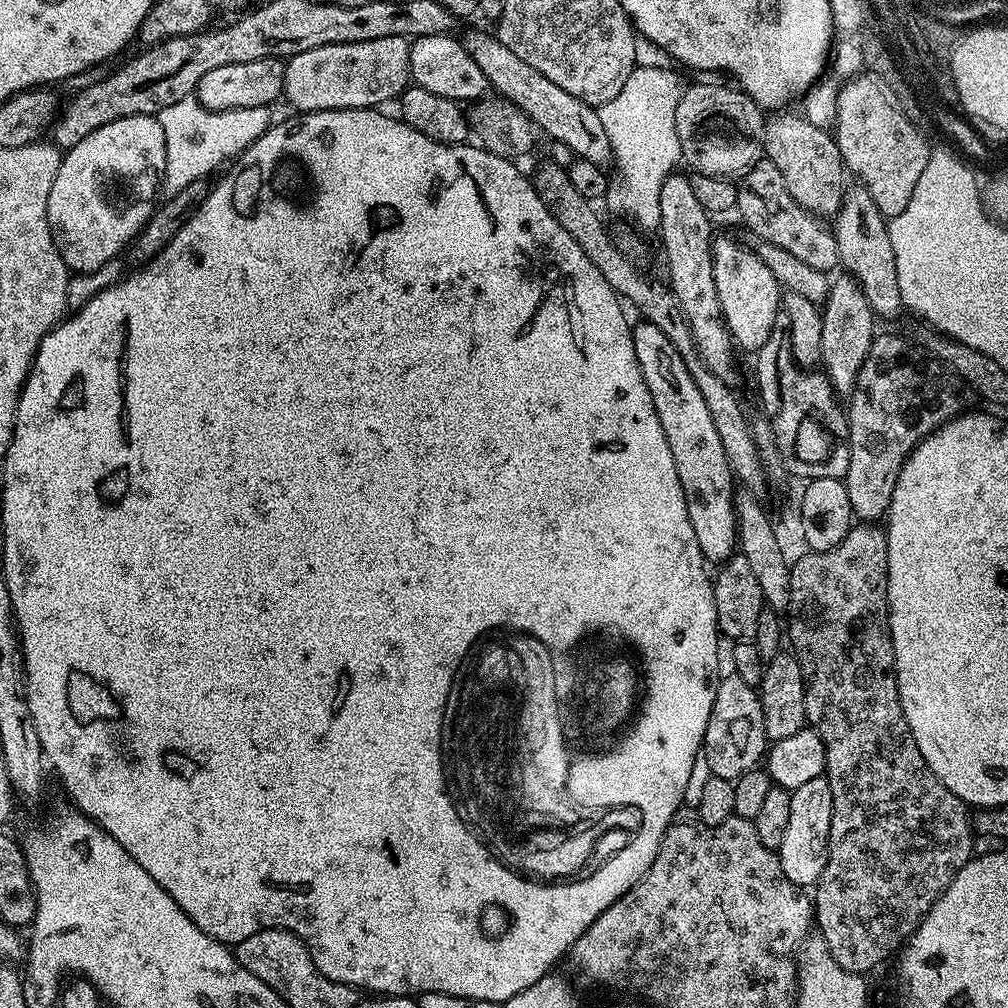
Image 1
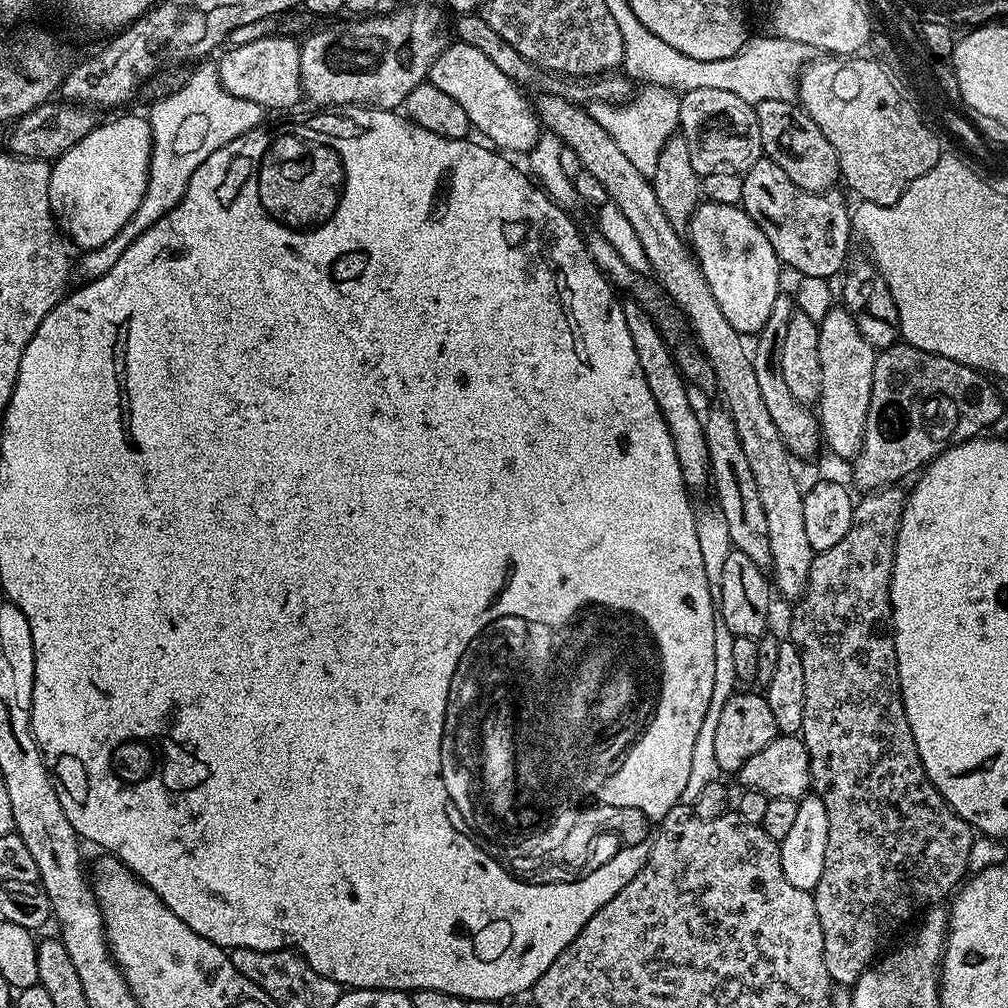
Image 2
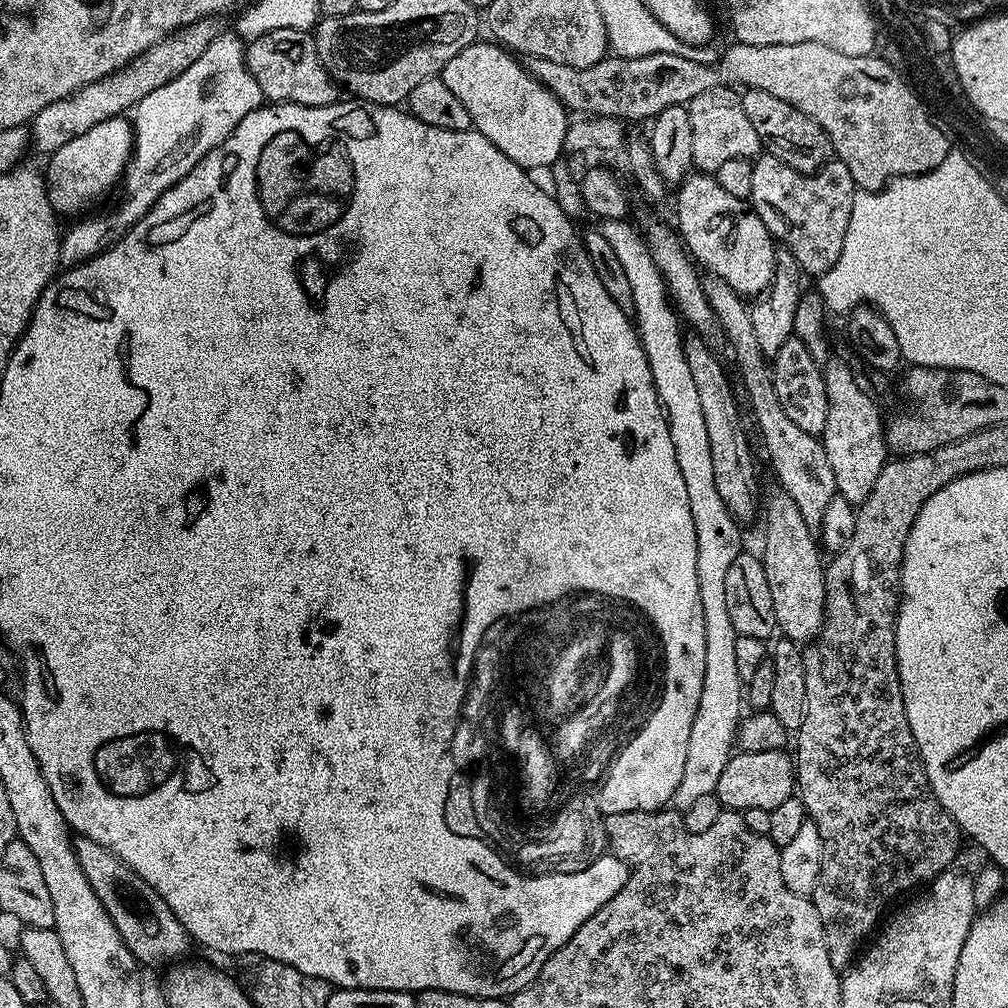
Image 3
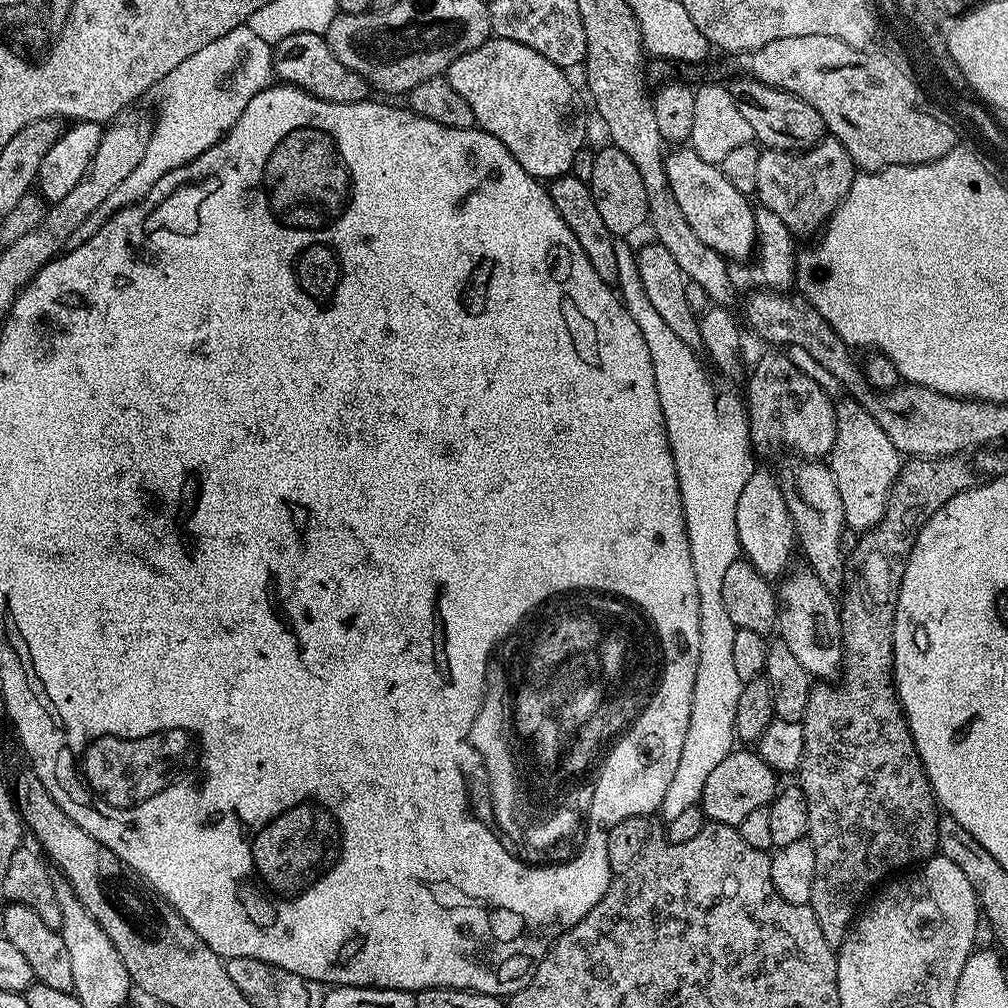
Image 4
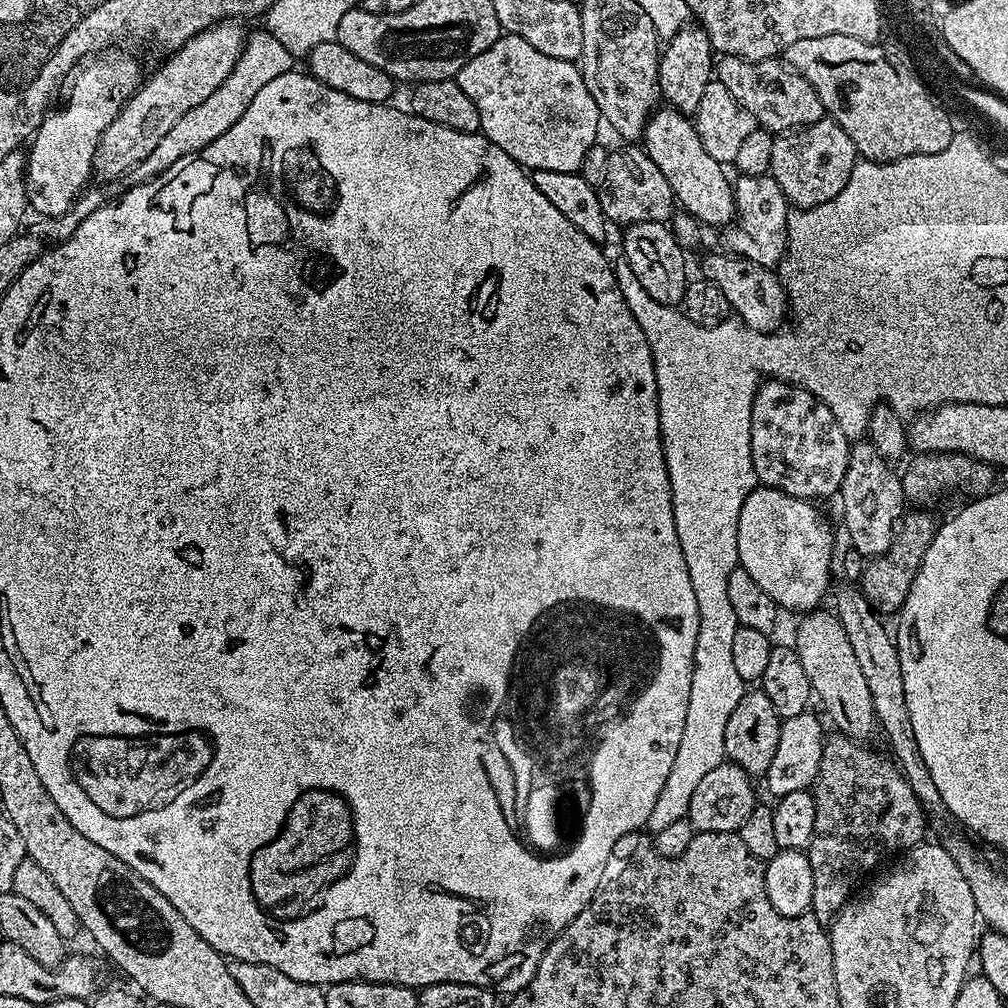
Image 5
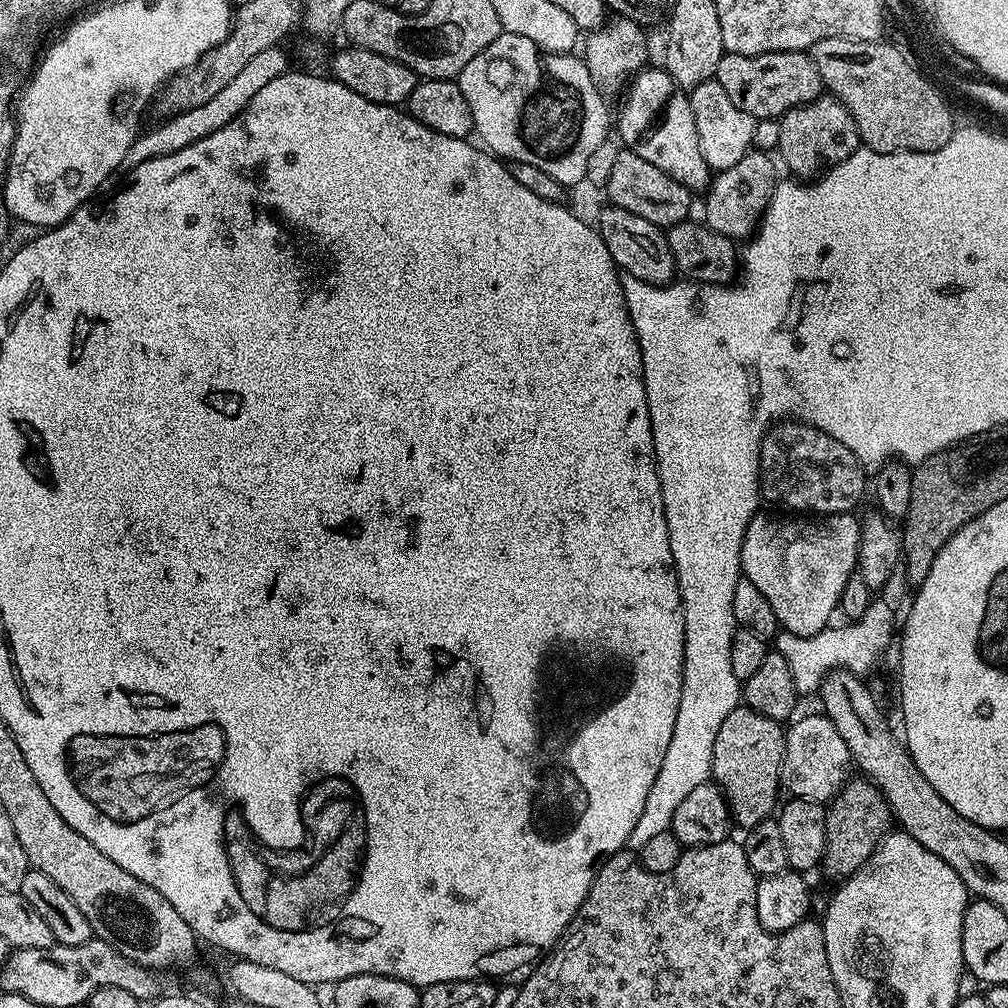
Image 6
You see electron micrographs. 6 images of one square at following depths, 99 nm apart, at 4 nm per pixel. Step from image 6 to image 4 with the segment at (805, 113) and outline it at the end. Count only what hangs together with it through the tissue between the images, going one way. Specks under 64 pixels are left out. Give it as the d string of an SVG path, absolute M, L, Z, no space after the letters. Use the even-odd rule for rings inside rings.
M825 138L820 141L814 148L806 152L783 152L777 148L769 148L761 151L758 160L758 186L756 187L755 199L760 199L759 203L768 210L774 210L782 222L792 231L792 235L797 238L803 236L815 237L828 223L834 210L848 196L850 186L856 181L858 169L856 163L846 154L846 146L842 142Z

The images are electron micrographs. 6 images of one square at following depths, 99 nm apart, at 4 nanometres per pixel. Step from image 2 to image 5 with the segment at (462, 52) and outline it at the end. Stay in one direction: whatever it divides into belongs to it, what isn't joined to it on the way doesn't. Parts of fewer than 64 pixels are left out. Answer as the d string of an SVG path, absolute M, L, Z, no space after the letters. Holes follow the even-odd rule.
M502 34L490 50L472 56L454 79L478 106L482 135L525 169L579 172L586 150L597 143L602 119L579 67L534 50L526 38Z

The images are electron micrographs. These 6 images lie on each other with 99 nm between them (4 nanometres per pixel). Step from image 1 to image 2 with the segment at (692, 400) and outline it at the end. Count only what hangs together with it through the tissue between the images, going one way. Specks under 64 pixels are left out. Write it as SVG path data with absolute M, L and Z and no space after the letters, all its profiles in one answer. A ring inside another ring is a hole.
M628 298L623 301L626 314L626 327L630 330L630 338L634 338L634 350L638 350L638 362L642 362L642 370L646 374L646 382L654 394L654 402L658 402L660 413L664 416L666 426L674 438L674 450L678 454L678 466L682 466L682 478L689 489L708 488L710 473L708 470L708 451L704 437L704 421L701 413L696 413L692 400L688 397L689 389L680 374L677 361L668 353L662 329L643 304Z

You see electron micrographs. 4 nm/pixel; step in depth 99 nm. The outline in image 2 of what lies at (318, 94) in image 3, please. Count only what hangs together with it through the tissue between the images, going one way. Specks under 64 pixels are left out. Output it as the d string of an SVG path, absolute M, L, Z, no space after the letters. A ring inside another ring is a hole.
M265 34L254 42L229 47L229 52L218 60L217 70L222 86L234 98L258 102L266 110L292 108L302 100L300 86L300 44L288 36Z

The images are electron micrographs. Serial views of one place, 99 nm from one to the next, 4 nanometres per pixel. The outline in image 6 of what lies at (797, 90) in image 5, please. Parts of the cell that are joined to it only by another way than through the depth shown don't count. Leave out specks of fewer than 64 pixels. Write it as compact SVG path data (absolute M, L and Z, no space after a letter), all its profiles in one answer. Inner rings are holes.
M725 52L714 79L726 90L738 110L746 110L755 120L774 120L790 110L816 100L825 91L811 55L802 52L763 52L757 56Z

